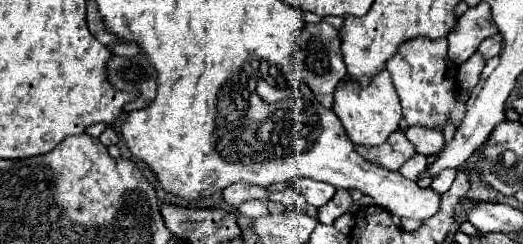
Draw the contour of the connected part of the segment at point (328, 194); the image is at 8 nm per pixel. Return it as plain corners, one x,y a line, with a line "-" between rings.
300,177
296,181
292,179
290,183
306,197
308,205
314,205
314,207
326,205
334,197
334,193
336,193
336,189
332,185
316,181
316,179
308,179
308,177

